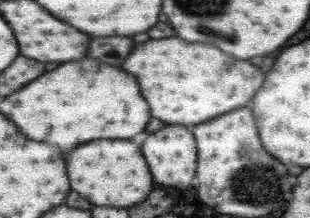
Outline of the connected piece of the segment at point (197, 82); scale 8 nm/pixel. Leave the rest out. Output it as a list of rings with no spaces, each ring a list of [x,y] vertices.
[[[162,38],[162,40],[148,40],[144,44],[136,44],[130,56],[122,62],[122,68],[138,78],[142,96],[148,100],[154,118],[160,118],[164,122],[184,124],[186,128],[208,122],[230,110],[248,107],[254,94],[262,88],[262,82],[266,80],[264,72],[254,64],[230,58],[228,54],[224,54],[214,46],[184,42],[182,38]]]

